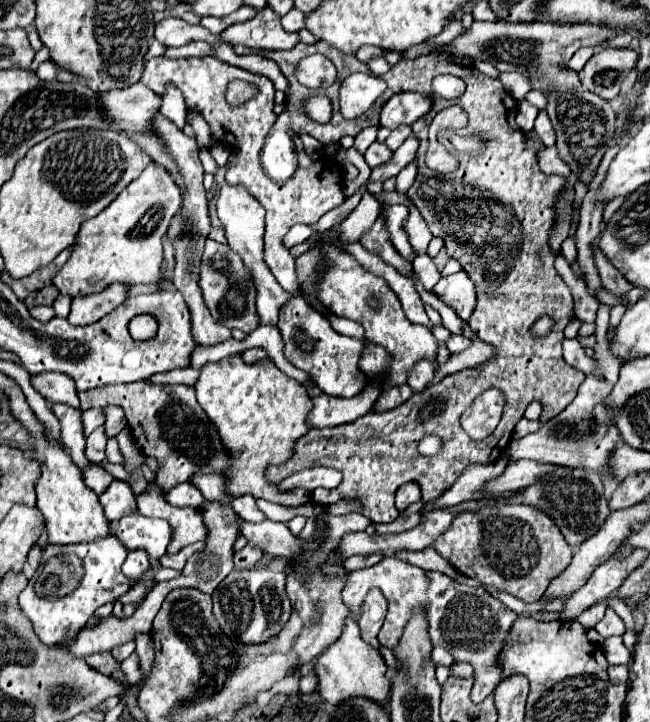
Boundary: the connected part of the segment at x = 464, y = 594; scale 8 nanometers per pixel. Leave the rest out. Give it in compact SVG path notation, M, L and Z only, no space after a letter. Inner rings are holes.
M395 556L383 558L379 564L355 572L347 572L347 582L343 588L343 602L351 608L351 614L359 614L365 592L379 588L389 602L389 612L385 624L379 632L379 642L387 648L397 646L399 634L407 624L407 618L415 610L425 610L431 628L433 646L445 646L451 650L455 660L471 662L475 668L475 680L470 692L473 704L479 704L495 690L495 644L507 636L507 630L517 620L517 614L505 608L497 598L485 592L485 588L473 588L459 584L457 580L441 572L425 572L411 566Z

